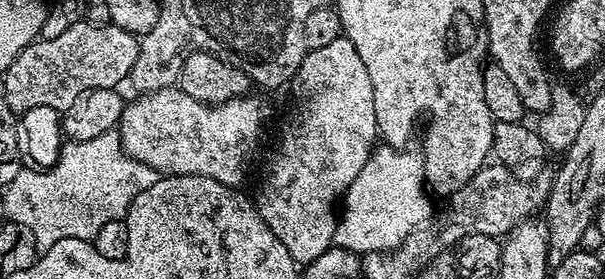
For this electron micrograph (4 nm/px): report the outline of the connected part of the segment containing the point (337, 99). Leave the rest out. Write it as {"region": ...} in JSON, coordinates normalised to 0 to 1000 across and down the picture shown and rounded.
{"region":[[[569,125],[537,158],[527,179],[509,179],[483,294],[484,380],[464,462],[458,538],[445,577],[445,609],[431,649],[431,681],[421,692],[421,731],[435,799],[461,842],[461,871],[474,885],[486,935],[509,943],[527,928],[534,900],[550,878],[550,846],[560,789],[560,724],[577,663],[600,613],[625,502],[620,326],[613,326],[613,269],[600,229],[593,183]]]}

